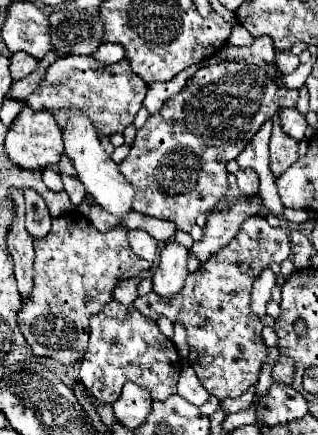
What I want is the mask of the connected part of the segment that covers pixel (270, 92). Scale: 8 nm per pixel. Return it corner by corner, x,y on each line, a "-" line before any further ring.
215,64
197,70
185,90
137,130
129,156
119,164
135,188
133,210
169,220
189,232
195,218
215,210
229,190
227,162
241,154
267,118
279,108
295,106
297,98
299,90
279,88
253,64

